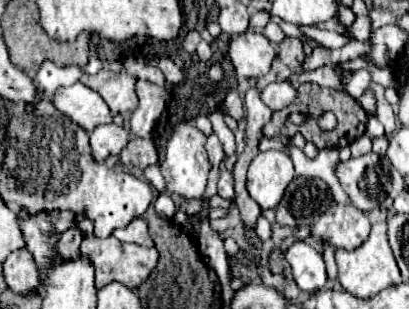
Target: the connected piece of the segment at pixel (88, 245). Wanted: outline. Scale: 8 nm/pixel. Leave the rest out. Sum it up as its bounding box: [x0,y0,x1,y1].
[80,235,158,289]

